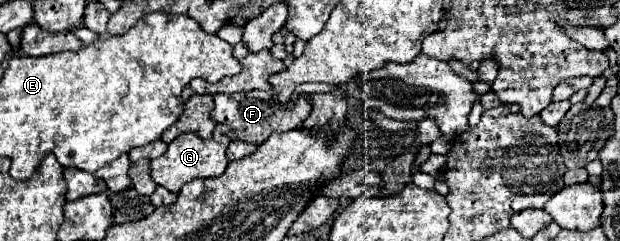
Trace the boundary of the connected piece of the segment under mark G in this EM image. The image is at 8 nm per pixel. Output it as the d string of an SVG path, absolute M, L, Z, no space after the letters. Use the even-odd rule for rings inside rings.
M218 124L214 130L214 136L204 140L198 134L184 134L178 136L174 142L168 144L166 154L162 154L162 158L156 158L150 162L152 168L152 178L156 184L164 186L170 192L180 192L180 188L194 180L194 178L212 178L212 176L222 176L226 166L228 166L228 158L226 158L226 150L228 150L230 138L224 134L222 126Z

